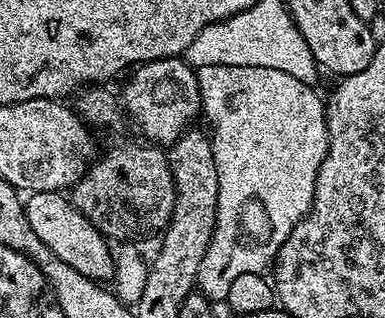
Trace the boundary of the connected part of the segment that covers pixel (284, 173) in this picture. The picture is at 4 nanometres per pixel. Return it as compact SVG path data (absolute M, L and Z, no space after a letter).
M320 93L315 100L309 100L309 120L305 120L305 128L271 128L271 124L269 128L261 128L261 124L253 124L253 128L249 128L249 124L245 124L245 128L210 128L219 190L215 228L198 270L196 287L211 302L223 302L240 275L266 273L291 230L312 209L318 170L329 149L326 120L321 120L326 107Z

